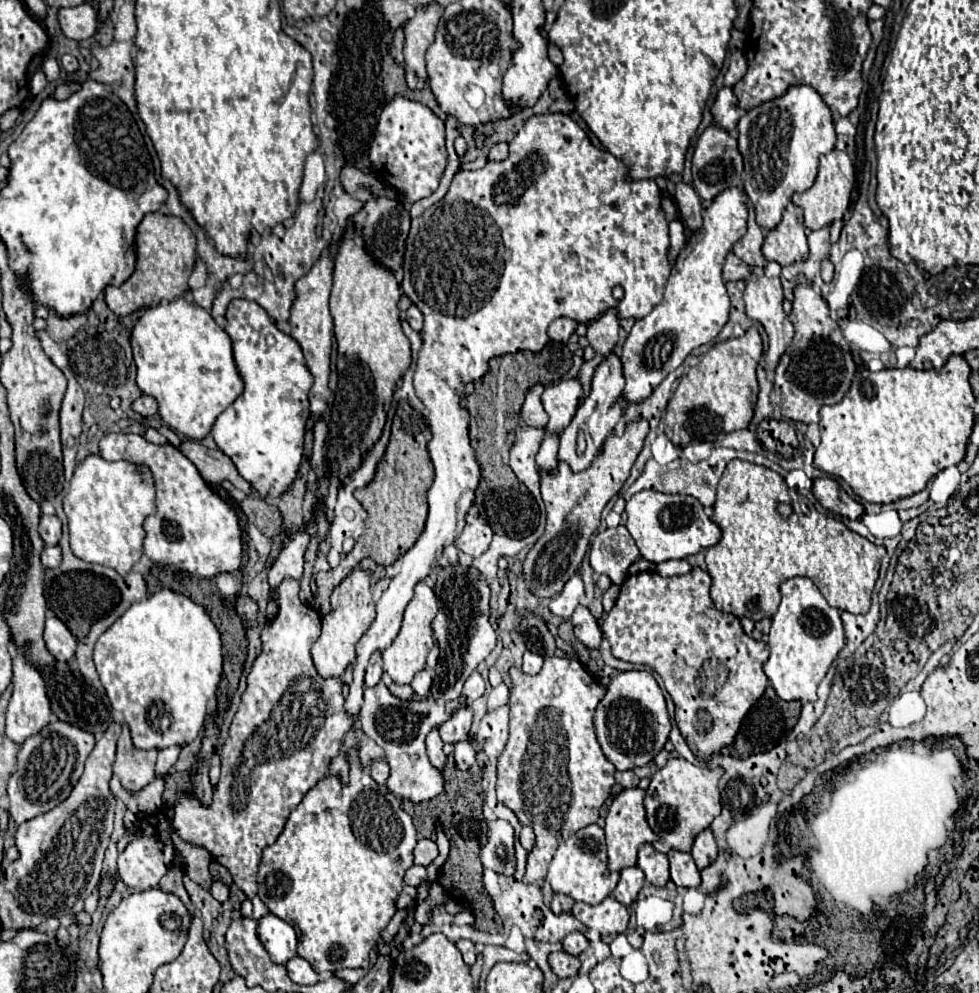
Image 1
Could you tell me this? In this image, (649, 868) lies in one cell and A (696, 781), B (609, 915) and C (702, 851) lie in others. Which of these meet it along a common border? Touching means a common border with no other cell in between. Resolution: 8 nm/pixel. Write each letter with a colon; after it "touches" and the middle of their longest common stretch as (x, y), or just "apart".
A: touches (657, 850)
B: apart
C: apart

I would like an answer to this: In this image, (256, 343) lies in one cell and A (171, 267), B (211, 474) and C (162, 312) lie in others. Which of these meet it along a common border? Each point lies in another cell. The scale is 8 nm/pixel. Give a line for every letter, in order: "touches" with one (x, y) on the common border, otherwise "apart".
A: apart
B: touches (237, 470)
C: touches (239, 375)

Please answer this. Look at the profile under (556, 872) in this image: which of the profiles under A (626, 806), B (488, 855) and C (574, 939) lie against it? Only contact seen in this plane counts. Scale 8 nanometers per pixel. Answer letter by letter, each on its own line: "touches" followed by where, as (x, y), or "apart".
A: touches (605, 845)
B: apart
C: apart

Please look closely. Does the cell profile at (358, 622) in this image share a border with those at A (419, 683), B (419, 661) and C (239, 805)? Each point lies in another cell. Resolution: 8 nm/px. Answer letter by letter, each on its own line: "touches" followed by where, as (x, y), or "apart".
A: apart
B: apart
C: touches (312, 659)

